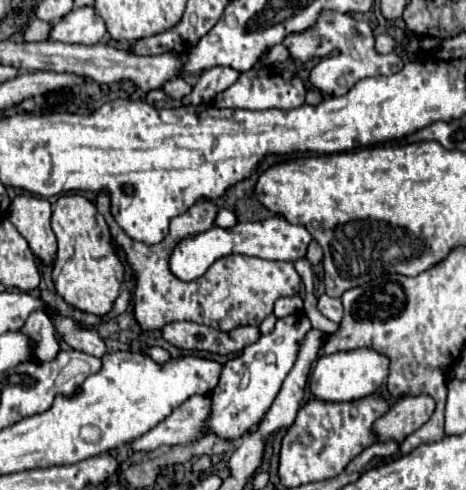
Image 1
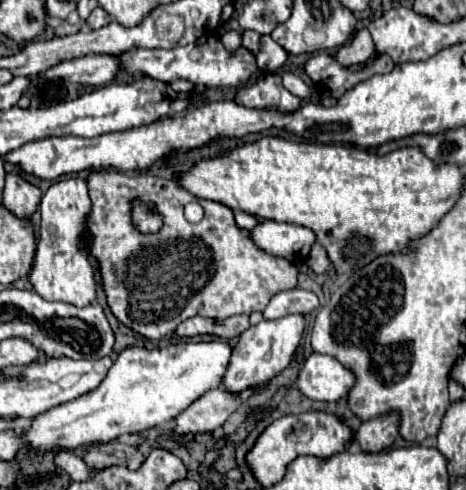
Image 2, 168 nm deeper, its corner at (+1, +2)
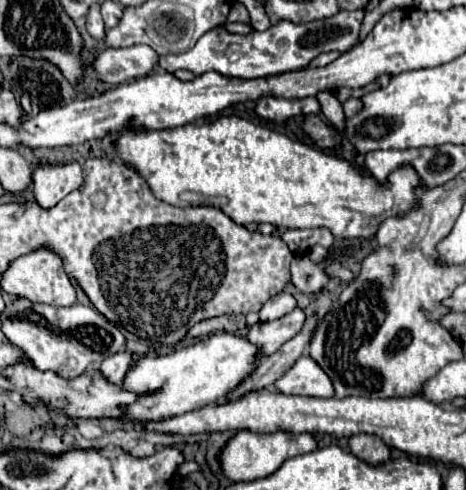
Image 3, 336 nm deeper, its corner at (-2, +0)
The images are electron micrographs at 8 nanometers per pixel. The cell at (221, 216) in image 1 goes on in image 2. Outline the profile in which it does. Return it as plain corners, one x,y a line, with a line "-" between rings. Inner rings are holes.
236,211
234,217
236,217
238,227
244,229
244,231
252,231
252,229
258,225
258,219
256,219
254,215
248,215
248,213
242,213
242,211

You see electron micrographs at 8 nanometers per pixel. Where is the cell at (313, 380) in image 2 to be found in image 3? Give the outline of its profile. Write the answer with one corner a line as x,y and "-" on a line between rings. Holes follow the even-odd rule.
309,355
299,357
295,365
275,383
275,387
283,395
305,395
305,397
335,395
331,379
325,375
325,371
321,371
321,367
317,367
317,363
313,363

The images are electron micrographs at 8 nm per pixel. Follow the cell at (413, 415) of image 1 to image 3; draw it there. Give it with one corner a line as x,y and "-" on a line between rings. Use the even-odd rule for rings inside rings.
367,433
353,435
349,439
349,449
353,455
357,455
361,461
369,465
381,465
389,459
389,447
377,435
367,435

